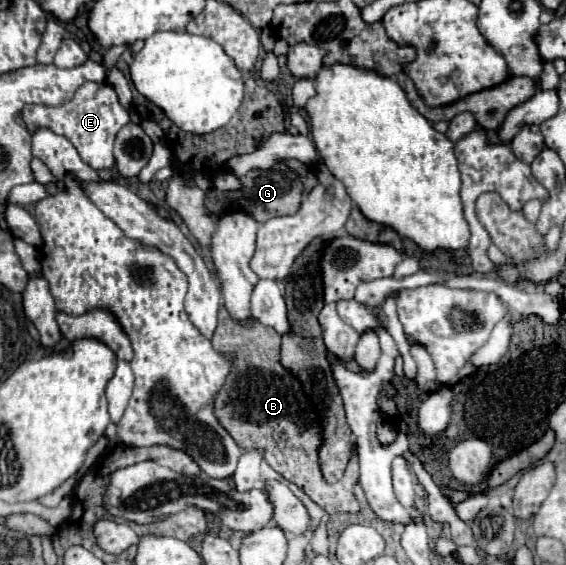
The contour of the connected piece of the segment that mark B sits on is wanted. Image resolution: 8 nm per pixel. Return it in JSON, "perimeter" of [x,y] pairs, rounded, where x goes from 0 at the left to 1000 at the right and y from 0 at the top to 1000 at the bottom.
{"perimeter":[[[390,545],[387,577],[373,605],[390,609],[383,612],[390,627],[408,630],[408,655],[401,662],[394,687],[380,704],[380,736],[387,740],[394,758],[412,772],[412,779],[422,789],[429,789],[429,796],[447,796],[447,793],[465,796],[475,825],[489,832],[500,846],[528,860],[578,910],[592,910],[592,906],[631,910],[634,888],[624,878],[624,860],[634,846],[634,825],[627,800],[624,811],[617,814],[606,850],[592,857],[574,857],[560,814],[567,761],[560,740],[553,733],[542,733],[539,697],[532,690],[528,673],[514,658],[507,658],[493,641],[489,588],[482,581],[465,577],[454,566],[415,570],[405,563],[405,552]]]}

